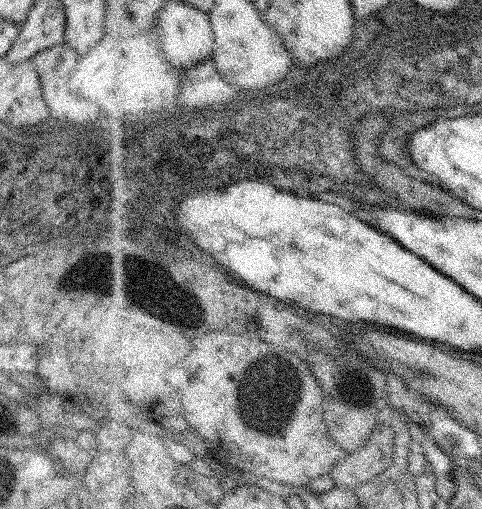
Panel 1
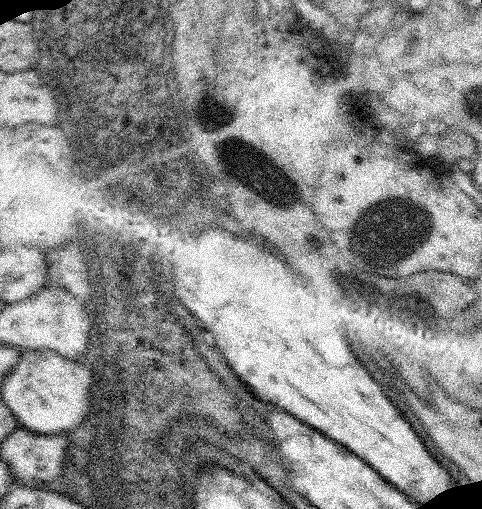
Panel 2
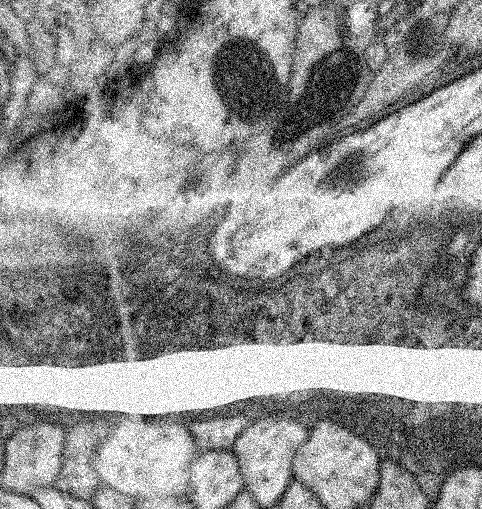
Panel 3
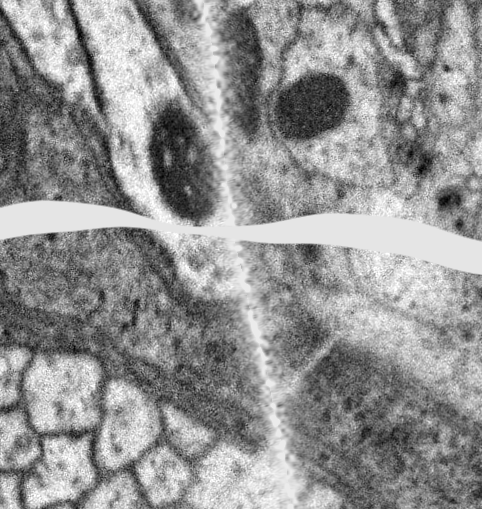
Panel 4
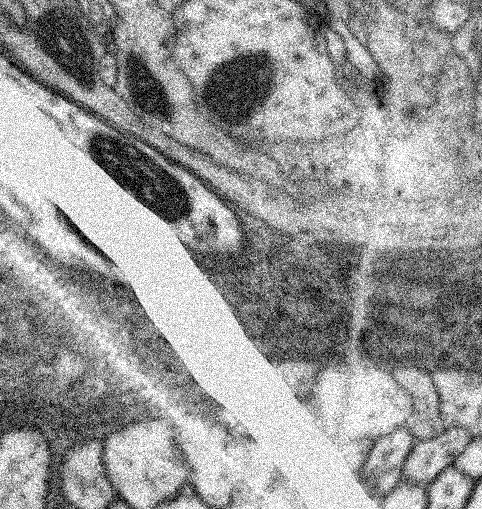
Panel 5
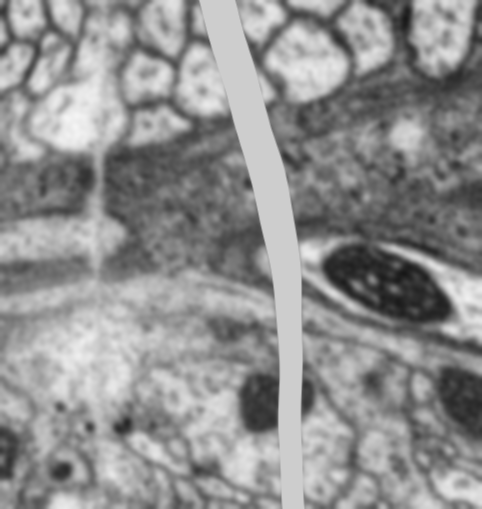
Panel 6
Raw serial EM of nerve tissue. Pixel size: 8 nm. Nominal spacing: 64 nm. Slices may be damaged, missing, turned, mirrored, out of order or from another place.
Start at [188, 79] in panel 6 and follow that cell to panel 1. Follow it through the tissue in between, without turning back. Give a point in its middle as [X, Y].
[250, 53]

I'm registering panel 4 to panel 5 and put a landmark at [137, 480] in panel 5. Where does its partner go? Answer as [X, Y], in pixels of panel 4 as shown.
[57, 398]

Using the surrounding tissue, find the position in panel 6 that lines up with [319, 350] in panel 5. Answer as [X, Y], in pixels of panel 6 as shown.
[138, 152]

